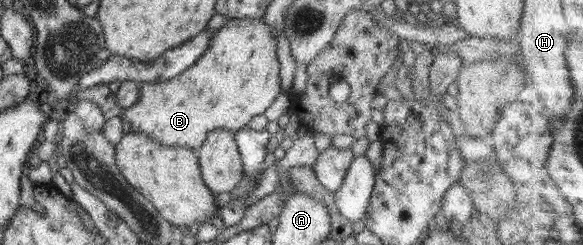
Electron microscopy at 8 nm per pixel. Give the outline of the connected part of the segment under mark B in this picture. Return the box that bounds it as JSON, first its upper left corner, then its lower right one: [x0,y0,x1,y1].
[122,18,280,151]

